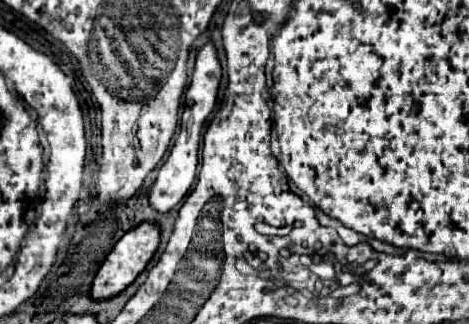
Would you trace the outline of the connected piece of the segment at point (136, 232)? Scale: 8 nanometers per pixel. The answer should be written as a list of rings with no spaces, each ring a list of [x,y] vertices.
[[[142,222],[136,228],[132,228],[130,232],[126,232],[118,240],[118,244],[112,248],[112,252],[106,256],[104,264],[100,266],[100,270],[92,282],[92,296],[96,300],[110,298],[110,296],[116,296],[118,292],[122,292],[126,286],[130,286],[136,280],[136,276],[146,268],[146,264],[158,250],[158,244],[160,244],[160,228],[154,222]]]

